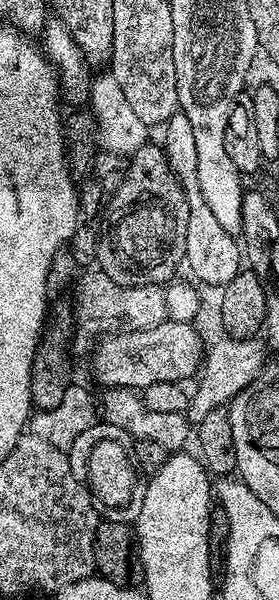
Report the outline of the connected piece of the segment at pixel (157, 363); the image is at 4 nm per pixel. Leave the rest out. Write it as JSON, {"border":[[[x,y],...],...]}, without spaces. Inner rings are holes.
{"border":[[[167,319],[164,323],[148,327],[144,331],[103,336],[93,346],[95,379],[106,389],[130,391],[147,389],[152,383],[186,383],[186,380],[195,372],[194,377],[200,369],[200,337],[194,327],[189,321]]]}

